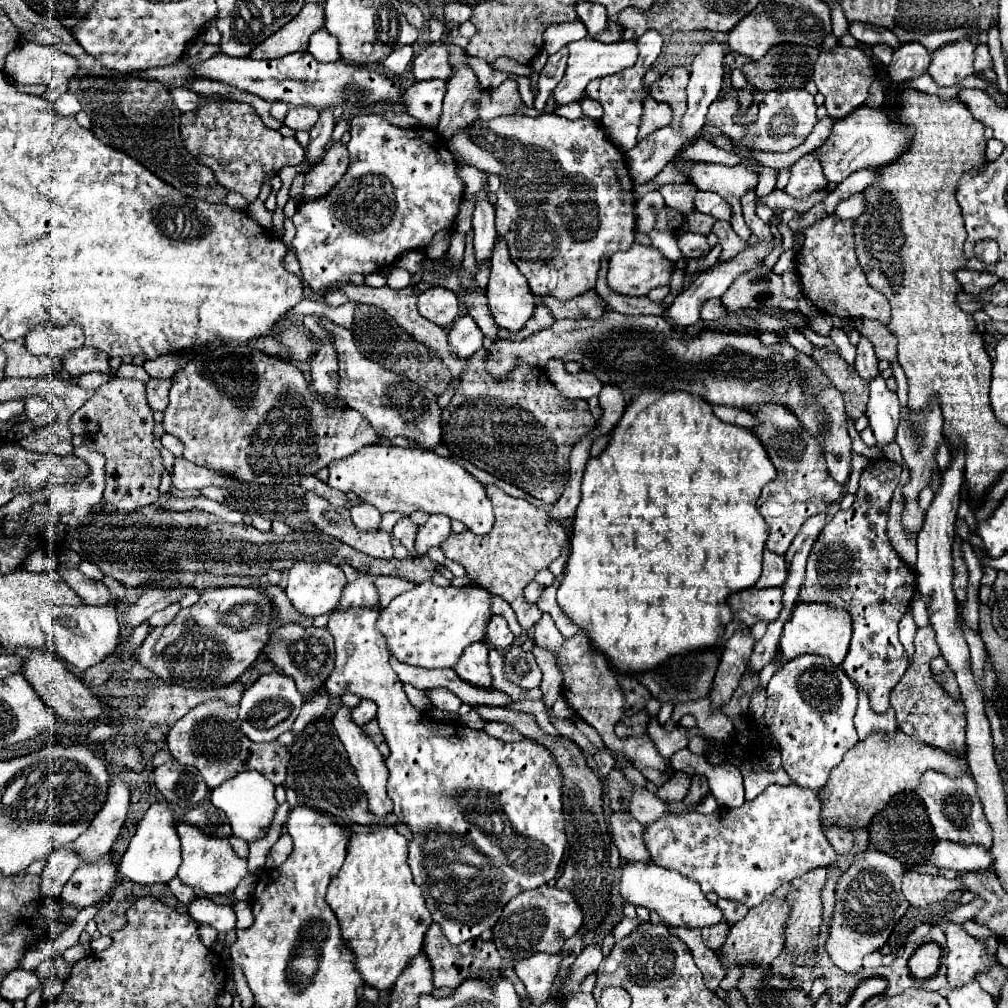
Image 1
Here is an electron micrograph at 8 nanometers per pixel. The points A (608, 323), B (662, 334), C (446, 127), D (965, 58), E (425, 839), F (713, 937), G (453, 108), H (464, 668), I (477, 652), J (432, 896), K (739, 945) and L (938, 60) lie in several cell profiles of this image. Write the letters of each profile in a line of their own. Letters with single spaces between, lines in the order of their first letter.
A B
C G
D L
E J
F
H I
K

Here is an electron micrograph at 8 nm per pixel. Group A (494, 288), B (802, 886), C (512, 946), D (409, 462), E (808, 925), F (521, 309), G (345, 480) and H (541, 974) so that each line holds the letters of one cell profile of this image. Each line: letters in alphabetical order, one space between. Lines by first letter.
A F
B E
C
D G
H

